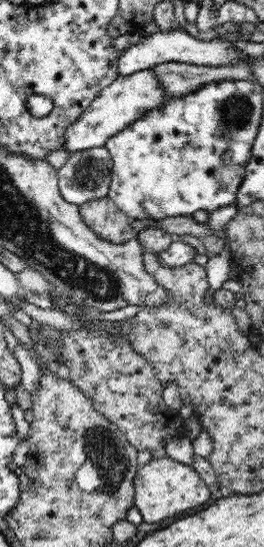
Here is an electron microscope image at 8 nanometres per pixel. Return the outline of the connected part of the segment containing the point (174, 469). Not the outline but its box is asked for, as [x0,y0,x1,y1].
[134,454,212,523]

